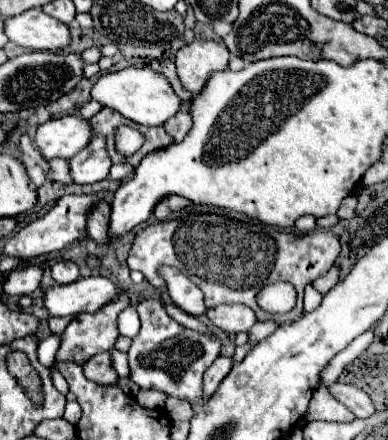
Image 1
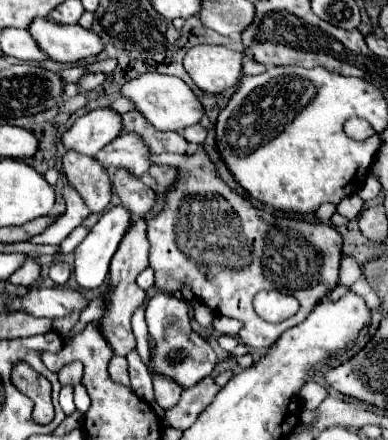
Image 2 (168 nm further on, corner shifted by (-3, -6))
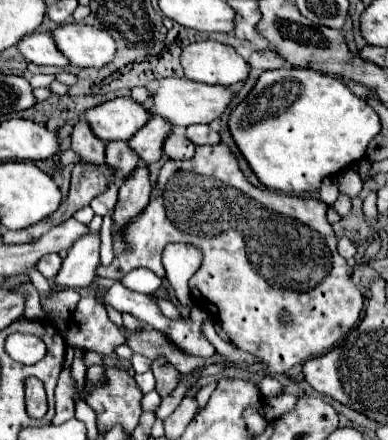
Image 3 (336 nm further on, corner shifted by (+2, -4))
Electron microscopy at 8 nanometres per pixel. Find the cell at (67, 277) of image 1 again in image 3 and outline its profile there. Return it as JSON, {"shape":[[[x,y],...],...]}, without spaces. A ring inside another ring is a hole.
{"shape":[[[46,254],[42,256],[42,260],[38,260],[36,268],[42,272],[44,278],[52,280],[56,274],[58,274],[58,268],[62,266],[62,258],[58,254]]]}

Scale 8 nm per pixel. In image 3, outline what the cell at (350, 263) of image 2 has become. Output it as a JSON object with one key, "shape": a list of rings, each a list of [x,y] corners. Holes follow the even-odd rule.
{"shape":[[[342,236],[342,238],[338,238],[338,252],[340,252],[340,256],[344,256],[348,260],[348,258],[352,258],[356,254],[356,246],[354,246],[354,242],[350,238]]]}

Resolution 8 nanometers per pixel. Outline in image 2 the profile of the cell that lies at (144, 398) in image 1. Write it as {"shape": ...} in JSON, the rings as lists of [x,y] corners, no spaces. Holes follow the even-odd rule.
{"shape":[[[153,378],[153,388],[155,388],[155,402],[157,406],[161,406],[163,410],[173,408],[179,398],[181,398],[181,386],[173,384],[169,378]]]}

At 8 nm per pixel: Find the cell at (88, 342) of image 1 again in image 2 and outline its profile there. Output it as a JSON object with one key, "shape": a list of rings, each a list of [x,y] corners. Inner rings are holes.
{"shape":[[[135,220],[135,226],[131,226],[131,234],[127,234],[127,238],[123,238],[115,258],[111,260],[111,268],[109,268],[109,290],[105,294],[105,312],[103,316],[97,320],[97,326],[101,330],[101,334],[105,336],[107,344],[111,346],[111,350],[119,356],[127,356],[133,348],[135,348],[135,336],[131,330],[131,316],[133,312],[143,304],[145,300],[145,292],[137,286],[135,278],[141,270],[147,268],[147,254],[149,254],[149,242],[145,236],[145,220]]]}

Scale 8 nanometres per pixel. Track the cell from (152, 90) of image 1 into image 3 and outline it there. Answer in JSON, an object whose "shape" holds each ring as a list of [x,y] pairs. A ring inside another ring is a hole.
{"shape":[[[162,78],[158,86],[152,90],[152,94],[154,94],[154,102],[152,102],[154,114],[166,116],[166,120],[170,120],[174,126],[184,126],[184,128],[190,124],[210,124],[218,120],[236,96],[226,86],[192,82],[186,78]]]}

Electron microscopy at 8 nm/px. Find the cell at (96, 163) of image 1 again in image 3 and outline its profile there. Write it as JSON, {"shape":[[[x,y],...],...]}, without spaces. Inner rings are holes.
{"shape":[[[154,116],[150,124],[146,124],[146,128],[138,132],[138,136],[134,136],[134,140],[128,140],[128,144],[138,152],[142,160],[152,164],[162,156],[162,144],[172,134],[172,130],[174,126],[166,118]]]}

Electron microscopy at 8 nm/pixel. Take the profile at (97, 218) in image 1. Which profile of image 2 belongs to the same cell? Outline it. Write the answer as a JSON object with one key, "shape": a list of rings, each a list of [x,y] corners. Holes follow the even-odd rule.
{"shape":[[[71,152],[61,158],[61,164],[63,174],[67,176],[69,184],[81,194],[91,214],[101,214],[111,202],[111,180],[107,170],[103,170],[95,158]]]}

